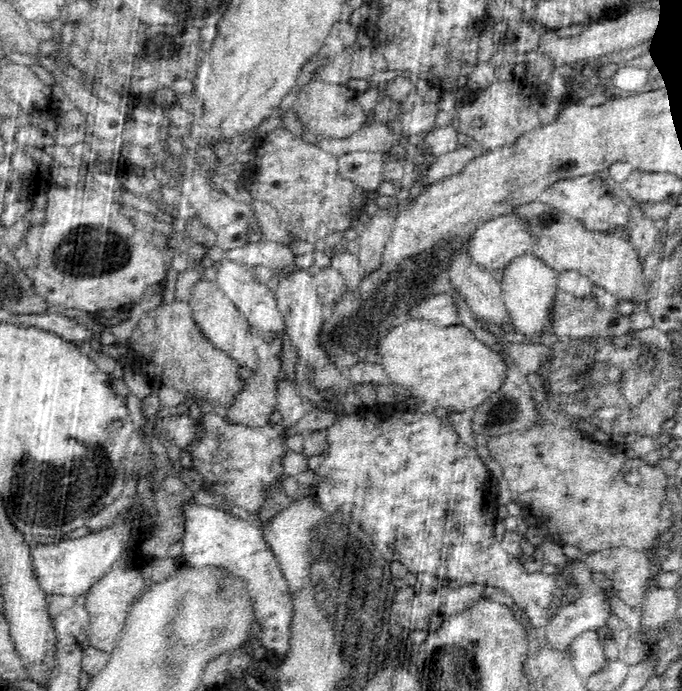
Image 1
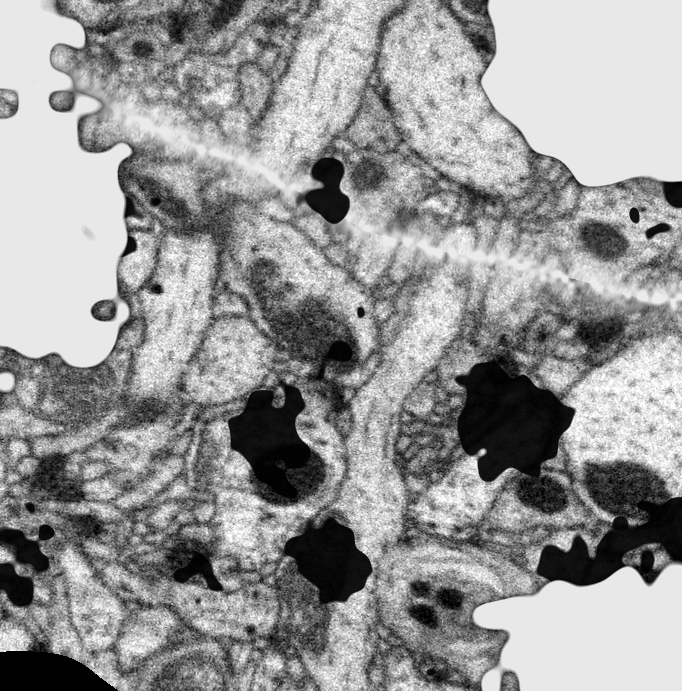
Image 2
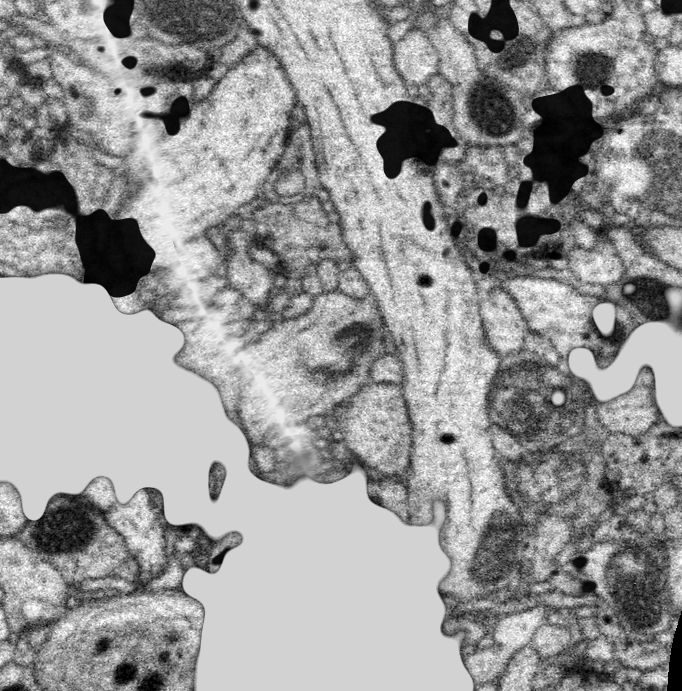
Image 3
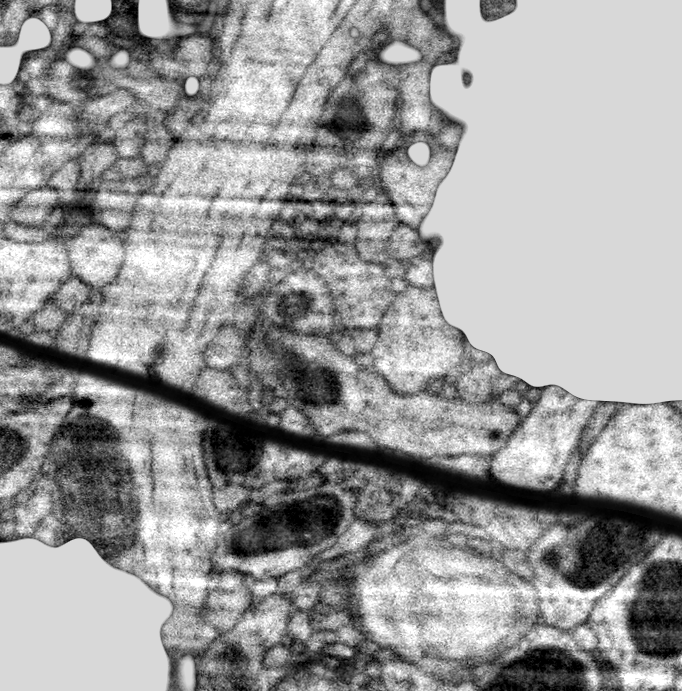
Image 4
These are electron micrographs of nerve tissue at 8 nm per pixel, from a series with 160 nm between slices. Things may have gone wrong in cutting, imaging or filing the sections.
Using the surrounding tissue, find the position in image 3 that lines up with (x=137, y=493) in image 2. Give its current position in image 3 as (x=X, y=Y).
(x=455, y=576)

